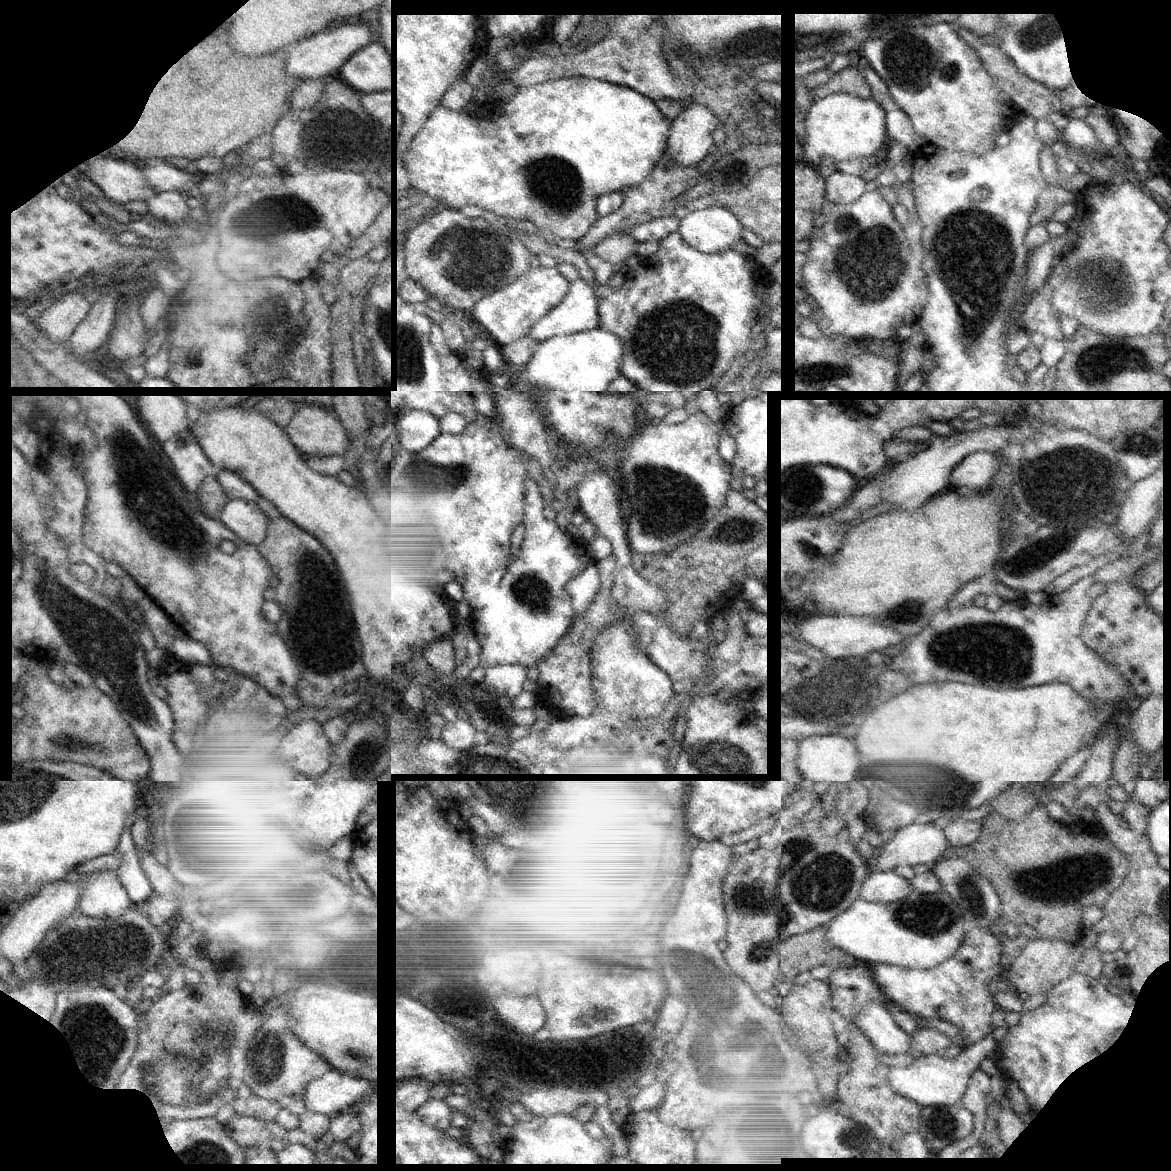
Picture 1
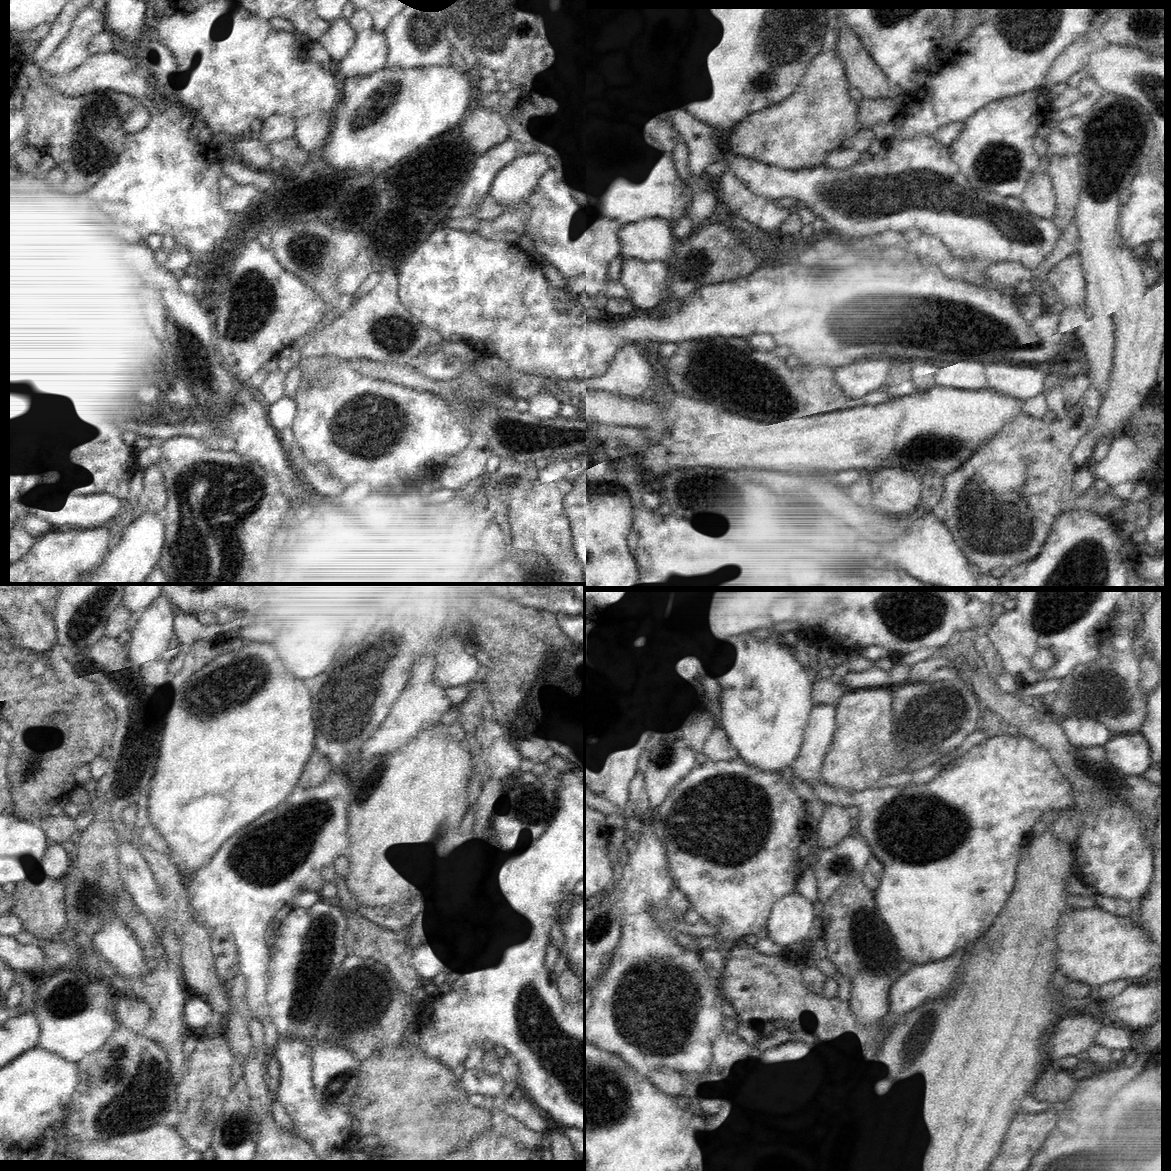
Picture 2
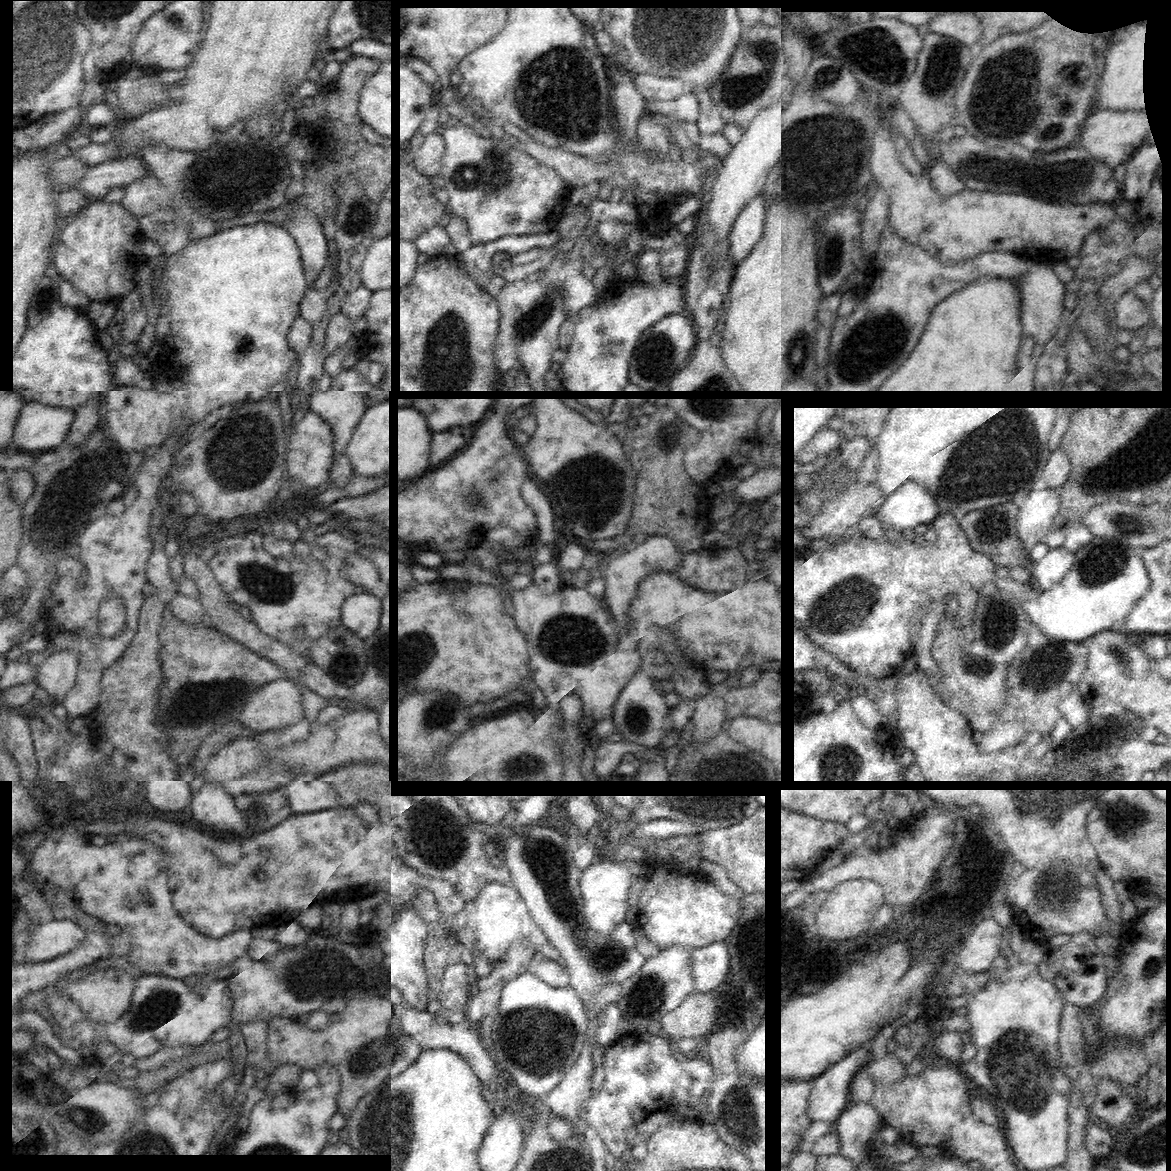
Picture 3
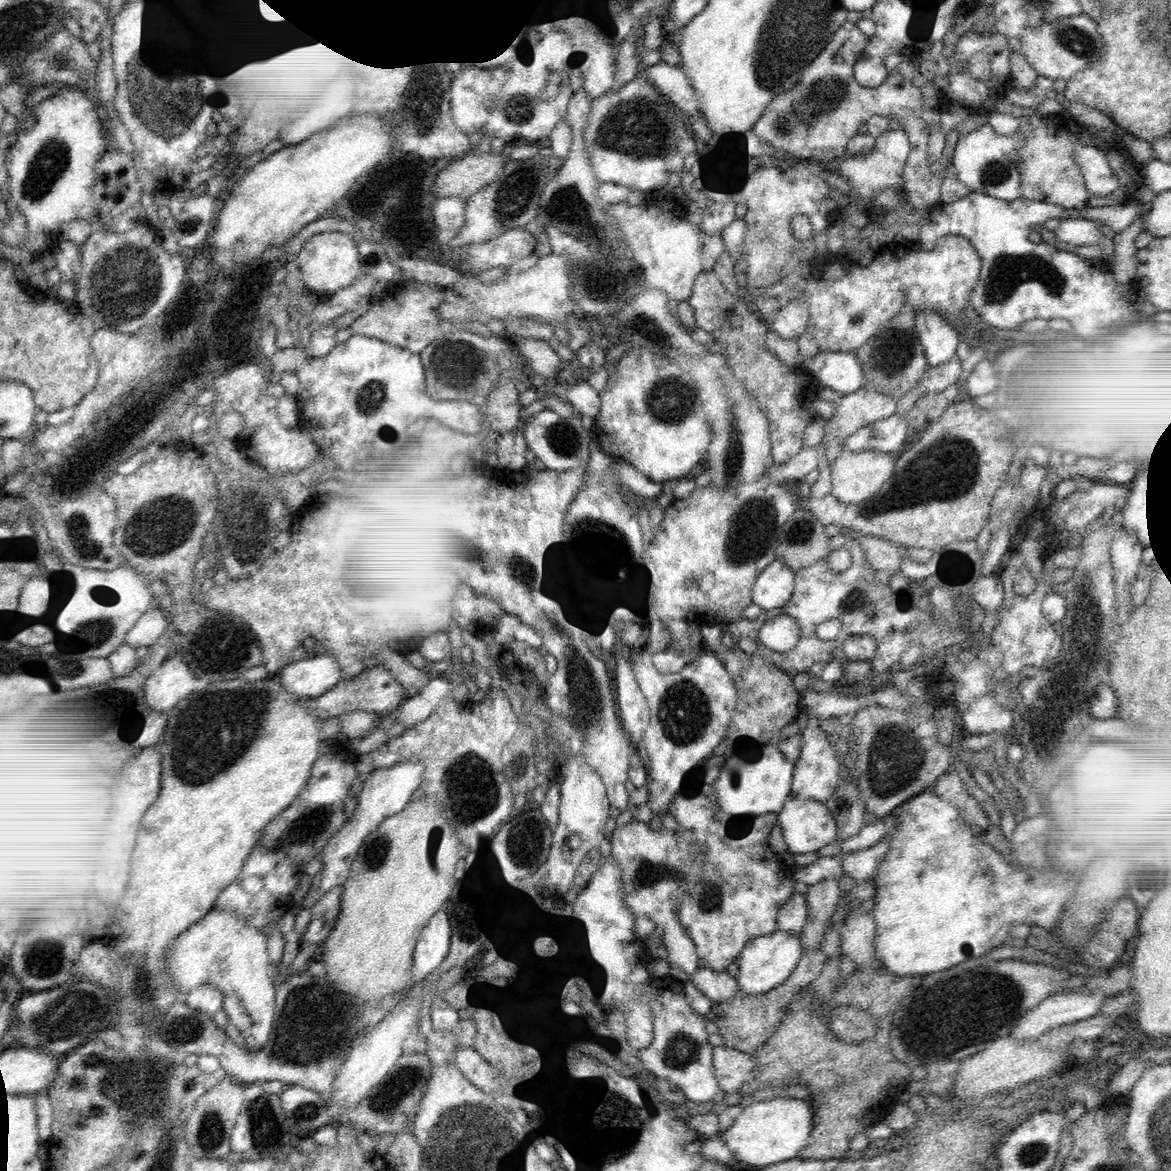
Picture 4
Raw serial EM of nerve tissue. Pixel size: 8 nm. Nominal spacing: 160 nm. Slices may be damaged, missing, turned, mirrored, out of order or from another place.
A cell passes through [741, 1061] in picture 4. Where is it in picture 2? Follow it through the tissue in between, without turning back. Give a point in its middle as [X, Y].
[729, 1048]

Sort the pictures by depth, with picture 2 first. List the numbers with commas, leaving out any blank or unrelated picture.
2, 1, 3, 4

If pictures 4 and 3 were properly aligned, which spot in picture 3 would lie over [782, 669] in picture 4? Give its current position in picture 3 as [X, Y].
[352, 537]

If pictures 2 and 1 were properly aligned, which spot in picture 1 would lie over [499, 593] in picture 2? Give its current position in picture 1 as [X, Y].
[651, 634]

